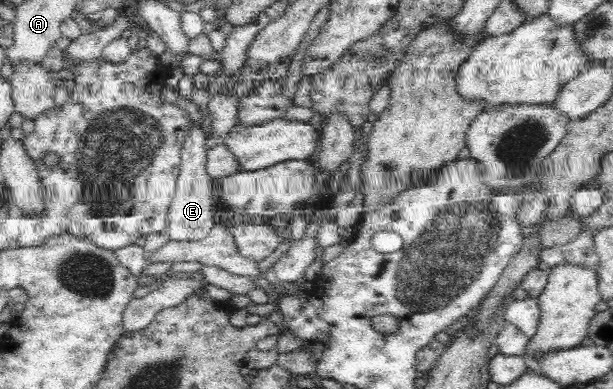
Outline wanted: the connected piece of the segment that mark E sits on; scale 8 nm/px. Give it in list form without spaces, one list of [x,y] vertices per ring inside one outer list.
[[[194,126],[187,135],[181,151],[181,170],[175,184],[175,196],[167,214],[166,232],[170,241],[195,242],[206,239],[215,228],[214,180],[207,172],[206,137],[202,128]]]

